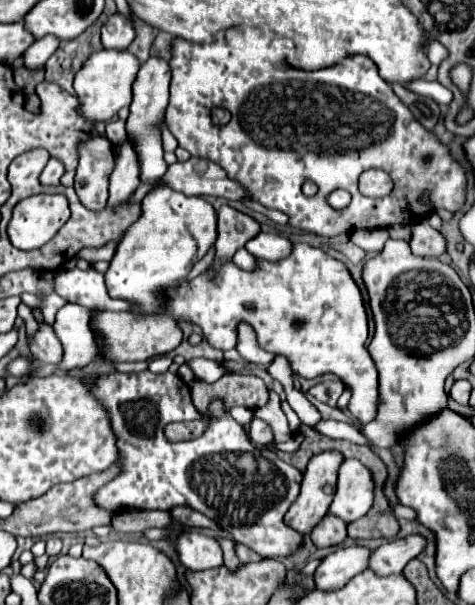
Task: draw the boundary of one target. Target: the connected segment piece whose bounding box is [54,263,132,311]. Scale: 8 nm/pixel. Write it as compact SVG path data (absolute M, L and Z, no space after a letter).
M90 263L88 269L66 269L64 273L54 275L56 293L70 303L78 303L86 309L100 311L130 311L130 301L114 299L108 293L104 283L104 273L96 271Z

